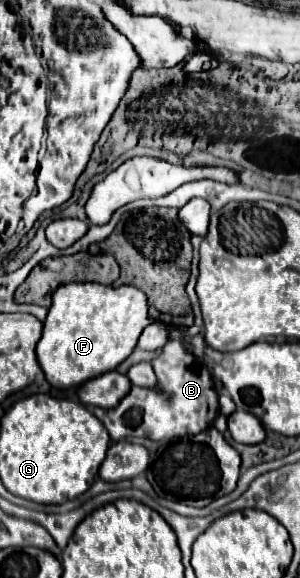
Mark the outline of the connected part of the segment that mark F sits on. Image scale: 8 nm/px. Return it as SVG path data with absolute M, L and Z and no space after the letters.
M100 283L60 285L52 295L52 307L44 321L42 339L38 341L38 347L36 347L38 365L44 371L46 381L54 389L80 387L82 383L86 383L106 371L116 369L132 353L142 329L148 323L150 323L150 317L148 317L146 295L132 285L122 285L122 287L108 287L108 285L100 285Z

